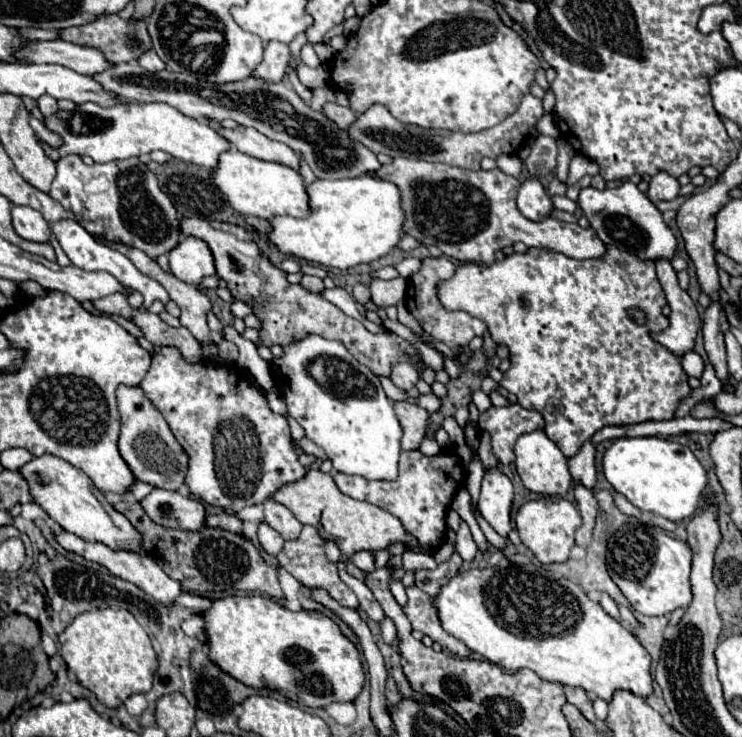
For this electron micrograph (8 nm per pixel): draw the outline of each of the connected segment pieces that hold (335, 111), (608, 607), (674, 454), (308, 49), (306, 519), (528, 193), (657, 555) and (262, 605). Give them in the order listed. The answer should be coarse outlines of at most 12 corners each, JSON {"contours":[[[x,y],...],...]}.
{"contours":[[[336,103],[324,105],[324,115],[340,129],[348,129],[356,115]],[[602,593],[602,609],[620,621],[618,605],[606,593]],[[620,437],[608,483],[670,521],[708,485],[696,455],[664,437]],[[310,43],[302,47],[302,63],[318,67],[320,59]],[[312,467],[274,499],[344,557],[420,543],[388,511]],[[538,179],[518,191],[518,209],[530,221],[552,213],[552,201]],[[622,525],[608,573],[642,615],[686,609],[692,551]],[[266,597],[204,611],[210,659],[304,707],[354,701],[356,645]]]}

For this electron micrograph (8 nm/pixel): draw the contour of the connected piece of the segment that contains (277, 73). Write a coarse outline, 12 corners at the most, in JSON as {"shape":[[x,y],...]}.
{"shape":[[270,41],[262,63],[252,71],[266,83],[282,81],[290,51],[286,43]]}

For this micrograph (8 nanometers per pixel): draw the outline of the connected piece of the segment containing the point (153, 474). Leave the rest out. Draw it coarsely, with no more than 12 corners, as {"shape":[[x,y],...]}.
{"shape":[[118,387],[118,451],[132,475],[178,491],[188,455],[140,387]]}

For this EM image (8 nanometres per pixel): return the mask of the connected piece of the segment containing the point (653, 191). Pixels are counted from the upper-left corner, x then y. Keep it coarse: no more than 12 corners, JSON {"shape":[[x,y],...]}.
{"shape":[[658,173],[650,181],[648,199],[652,203],[678,197],[680,183]]}

